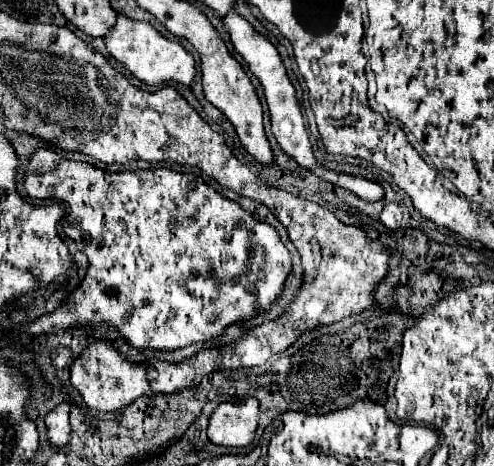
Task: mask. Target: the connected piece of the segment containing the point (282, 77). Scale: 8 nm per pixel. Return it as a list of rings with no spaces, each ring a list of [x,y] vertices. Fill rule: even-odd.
[[[231,11],[229,15],[223,17],[225,21],[225,29],[229,31],[231,35],[231,43],[235,47],[235,51],[247,61],[251,73],[261,81],[263,89],[265,89],[265,101],[267,101],[267,109],[269,109],[269,119],[271,119],[271,133],[275,135],[277,139],[277,145],[289,155],[293,157],[301,167],[313,171],[317,177],[329,181],[329,183],[335,183],[343,189],[349,189],[351,193],[357,195],[361,199],[368,202],[381,201],[385,197],[385,191],[379,183],[375,181],[369,181],[369,179],[363,179],[363,177],[355,177],[355,175],[347,175],[347,173],[335,173],[335,171],[329,171],[325,169],[313,155],[313,149],[311,149],[311,143],[309,143],[309,135],[305,131],[305,121],[303,121],[303,113],[301,113],[301,107],[295,99],[295,87],[291,85],[289,77],[287,77],[287,71],[285,71],[285,65],[279,57],[279,51],[275,49],[275,45],[271,41],[267,41],[261,33],[257,33],[237,11]]]

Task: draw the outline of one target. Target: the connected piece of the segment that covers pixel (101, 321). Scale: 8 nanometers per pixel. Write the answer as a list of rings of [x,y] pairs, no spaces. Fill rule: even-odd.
[[[35,149],[29,155],[29,163],[25,167],[25,175],[23,175],[23,189],[29,197],[35,199],[55,199],[61,201],[67,209],[65,209],[65,217],[63,217],[63,233],[73,239],[77,243],[77,247],[87,255],[89,259],[89,267],[87,267],[87,275],[81,281],[81,285],[71,293],[71,297],[53,313],[47,315],[39,315],[35,321],[27,323],[27,325],[17,325],[13,327],[13,331],[26,335],[51,335],[67,329],[77,329],[77,327],[101,327],[101,325],[109,325],[113,329],[117,329],[123,339],[129,343],[129,347],[135,349],[153,349],[153,351],[175,351],[175,349],[183,349],[191,343],[205,343],[211,341],[219,335],[223,335],[223,331],[233,325],[233,323],[243,323],[249,321],[251,317],[265,313],[271,309],[271,305],[275,303],[275,299],[281,295],[285,279],[291,275],[293,271],[293,259],[285,247],[285,243],[279,237],[279,231],[273,229],[271,225],[257,221],[249,211],[245,211],[239,203],[223,197],[219,191],[215,191],[211,185],[207,185],[205,181],[201,181],[201,177],[193,175],[193,173],[177,173],[165,167],[149,167],[149,169],[137,169],[137,171],[121,171],[121,173],[107,173],[101,169],[95,169],[89,163],[81,163],[81,161],[73,161],[73,159],[65,159],[63,155],[51,151],[51,149]]]

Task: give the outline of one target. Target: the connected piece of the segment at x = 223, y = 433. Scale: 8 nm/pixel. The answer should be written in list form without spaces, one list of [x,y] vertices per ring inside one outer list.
[[[255,397],[225,401],[213,411],[207,435],[215,445],[245,447],[255,437],[257,415],[259,401]]]

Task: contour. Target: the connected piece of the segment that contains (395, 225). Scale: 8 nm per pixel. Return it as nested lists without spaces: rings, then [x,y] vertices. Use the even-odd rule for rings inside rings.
[[[387,203],[387,205],[383,207],[379,219],[381,219],[381,223],[383,223],[387,229],[391,229],[391,231],[399,229],[399,227],[401,227],[401,207],[399,207],[397,203]]]

